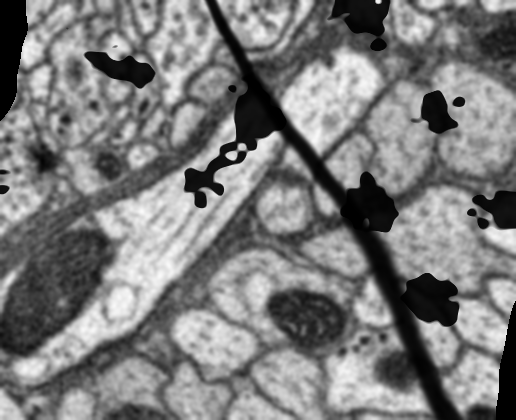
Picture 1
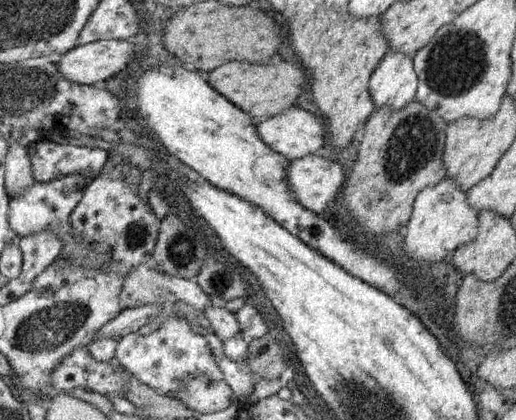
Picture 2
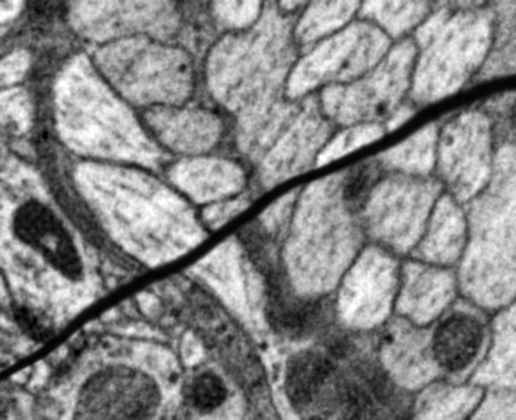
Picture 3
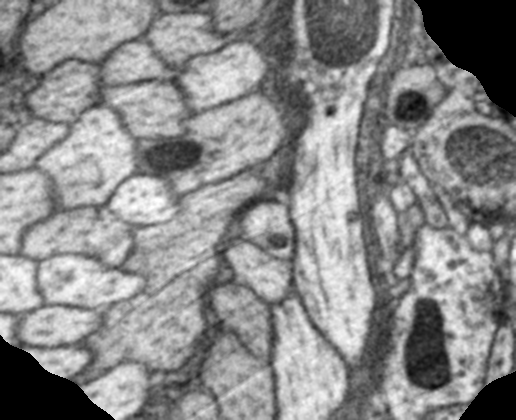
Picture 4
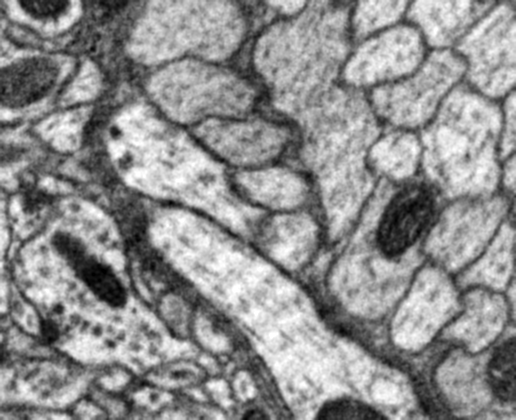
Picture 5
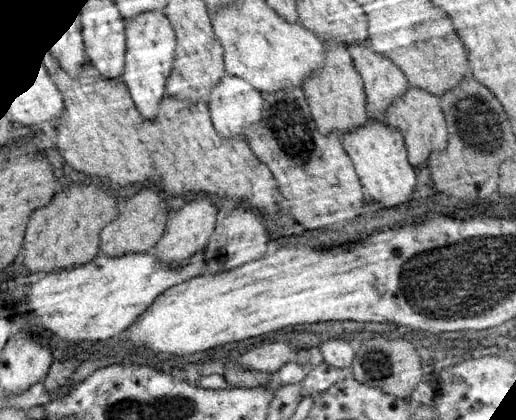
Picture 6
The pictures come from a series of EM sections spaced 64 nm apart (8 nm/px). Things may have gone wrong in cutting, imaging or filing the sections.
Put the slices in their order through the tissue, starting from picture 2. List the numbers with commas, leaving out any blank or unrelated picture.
2, 1, 5, 6, 4, 3

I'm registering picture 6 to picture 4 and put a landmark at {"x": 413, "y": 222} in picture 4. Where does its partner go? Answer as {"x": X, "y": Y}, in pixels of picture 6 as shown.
{"x": 265, "y": 390}

